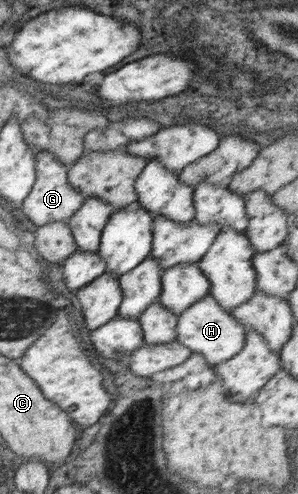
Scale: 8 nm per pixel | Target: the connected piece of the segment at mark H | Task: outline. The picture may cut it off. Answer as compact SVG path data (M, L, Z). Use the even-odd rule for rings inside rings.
M208 294L178 316L176 339L191 352L200 353L208 365L214 368L215 365L235 357L243 349L246 338L244 329L245 327Z

